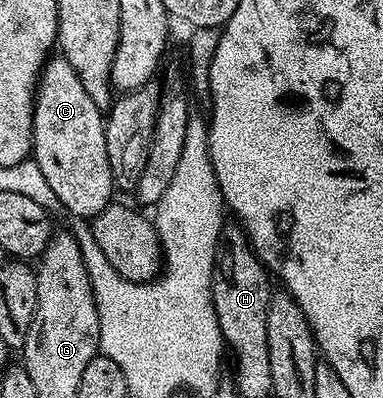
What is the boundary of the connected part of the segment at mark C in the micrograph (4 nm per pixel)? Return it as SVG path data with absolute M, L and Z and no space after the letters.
M61 54L52 55L39 74L32 124L31 156L39 167L40 178L59 199L60 206L68 208L75 216L94 218L101 214L101 210L113 203L114 196L111 195L117 192L115 179L109 170L109 154L105 154L105 112L93 102L93 98L89 98L85 86L81 86L81 78L77 78L77 70L73 70Z

